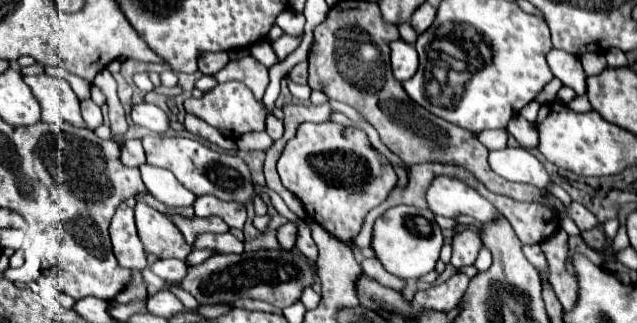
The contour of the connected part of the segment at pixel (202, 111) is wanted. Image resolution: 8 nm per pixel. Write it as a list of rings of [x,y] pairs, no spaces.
[[[226,81],[216,85],[214,89],[206,91],[200,99],[186,99],[184,101],[184,109],[186,113],[192,113],[196,117],[200,117],[202,121],[206,121],[208,125],[216,127],[224,137],[228,139],[240,139],[244,133],[252,133],[252,131],[264,131],[266,127],[266,111],[262,101],[258,101],[252,91],[240,83],[240,81]]]

